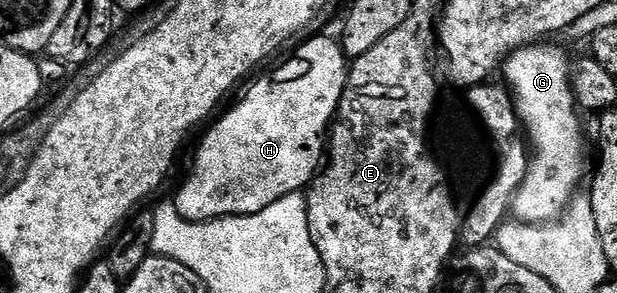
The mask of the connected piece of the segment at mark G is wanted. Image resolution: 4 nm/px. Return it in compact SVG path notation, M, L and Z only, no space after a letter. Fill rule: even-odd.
M532 45L515 51L507 56L501 68L514 100L514 110L533 152L527 176L513 203L513 215L515 213L518 222L532 225L552 222L576 194L575 186L583 179L581 115L575 105L575 96L571 94L569 59L567 63L561 52L543 46L547 45Z

